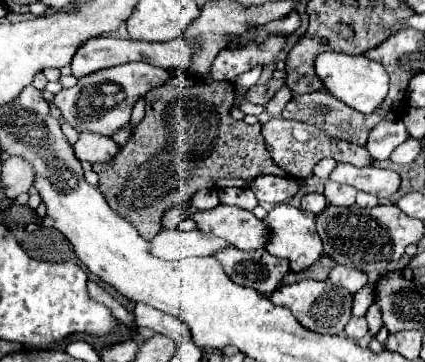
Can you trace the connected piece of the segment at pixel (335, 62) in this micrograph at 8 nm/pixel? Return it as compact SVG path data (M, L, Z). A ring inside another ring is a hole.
M325 52L317 58L315 62L317 76L323 80L325 88L341 102L347 106L359 110L359 112L373 112L387 96L389 92L389 76L387 70L365 58L365 56L347 56L347 54L337 54L337 52Z

